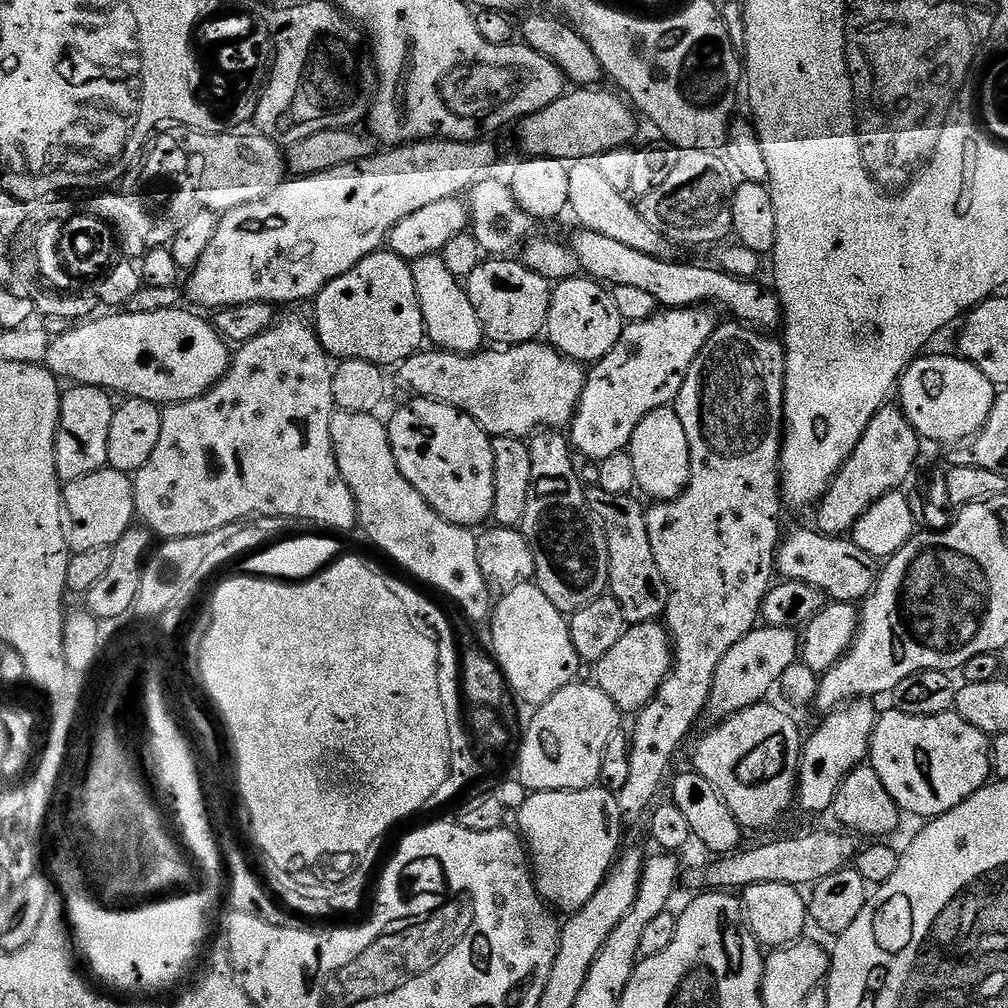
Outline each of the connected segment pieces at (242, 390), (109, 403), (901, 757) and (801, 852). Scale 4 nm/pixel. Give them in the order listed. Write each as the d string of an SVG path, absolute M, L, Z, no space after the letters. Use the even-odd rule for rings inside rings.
M280 318L270 330L266 330L266 334L235 349L228 366L228 373L208 393L190 402L165 407L162 412L162 434L158 438L158 446L154 446L154 454L150 462L146 462L146 466L142 466L142 470L134 476L134 498L139 523L147 528L149 533L156 535L157 532L161 536L159 539L164 542L187 536L210 534L219 527L230 526L231 523L251 521L251 516L289 516L292 522L315 524L337 534L345 534L344 532L350 531L352 527L355 529L358 524L356 499L338 470L338 462L330 438L332 413L337 411L337 407L332 389L333 369L330 364L328 368L328 363L330 357L309 325L307 328L300 320Z
M76 384L63 393L60 397L60 425L56 431L56 465L61 481L86 478L86 474L94 474L98 470L108 467L106 454L110 438L110 418L114 411L114 400L103 388L95 388L89 384Z
M895 710L881 711L876 722L876 733L872 736L870 766L882 778L882 786L890 798L900 807L901 813L913 812L923 818L935 818L954 810L966 798L970 798L989 783L993 775L992 746L990 738L970 722L966 722L954 710L937 716L907 716Z
M835 831L812 832L809 836L788 836L785 840L772 840L757 848L745 847L735 854L725 855L717 859L720 860L717 864L709 866L707 887L712 890L743 890L762 882L814 885L822 878L849 867L858 851L858 844L852 841L855 839L851 835Z

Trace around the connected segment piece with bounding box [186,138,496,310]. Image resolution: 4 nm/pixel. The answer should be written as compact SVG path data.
M437 138L434 140L418 140L415 144L402 144L389 147L387 150L380 150L384 152L377 151L364 160L356 161L355 164L338 166L334 170L326 170L313 176L285 179L284 183L279 184L266 198L262 198L258 202L246 202L246 206L238 206L220 216L218 230L214 234L214 238L210 240L210 246L206 248L206 254L196 264L195 268L191 269L189 276L192 277L188 280L188 292L186 288L187 299L189 296L197 304L197 306L195 305L197 309L212 308L211 310L242 306L250 302L266 302L273 306L281 306L280 304L296 304L299 300L311 301L326 285L334 282L334 278L346 274L351 268L358 266L358 262L362 262L372 253L381 251L385 247L386 241L391 237L394 226L398 226L398 222L402 222L402 218L415 214L417 210L422 210L422 206L430 206L434 202L442 202L446 198L463 197L472 185L487 173L484 171L496 160L496 148L488 143L487 139L441 140Z

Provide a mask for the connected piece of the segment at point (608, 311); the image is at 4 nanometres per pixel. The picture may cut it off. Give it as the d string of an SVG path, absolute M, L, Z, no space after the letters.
M591 278L561 280L552 289L546 340L563 356L591 366L614 350L614 342L618 342L625 323L611 291L603 283Z

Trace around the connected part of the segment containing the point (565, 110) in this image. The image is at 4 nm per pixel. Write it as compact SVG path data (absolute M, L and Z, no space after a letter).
M600 90L569 91L541 112L524 117L519 128L520 144L528 151L525 153L529 157L549 156L565 162L584 162L603 152L631 145L636 132L633 109L619 95L596 91Z

